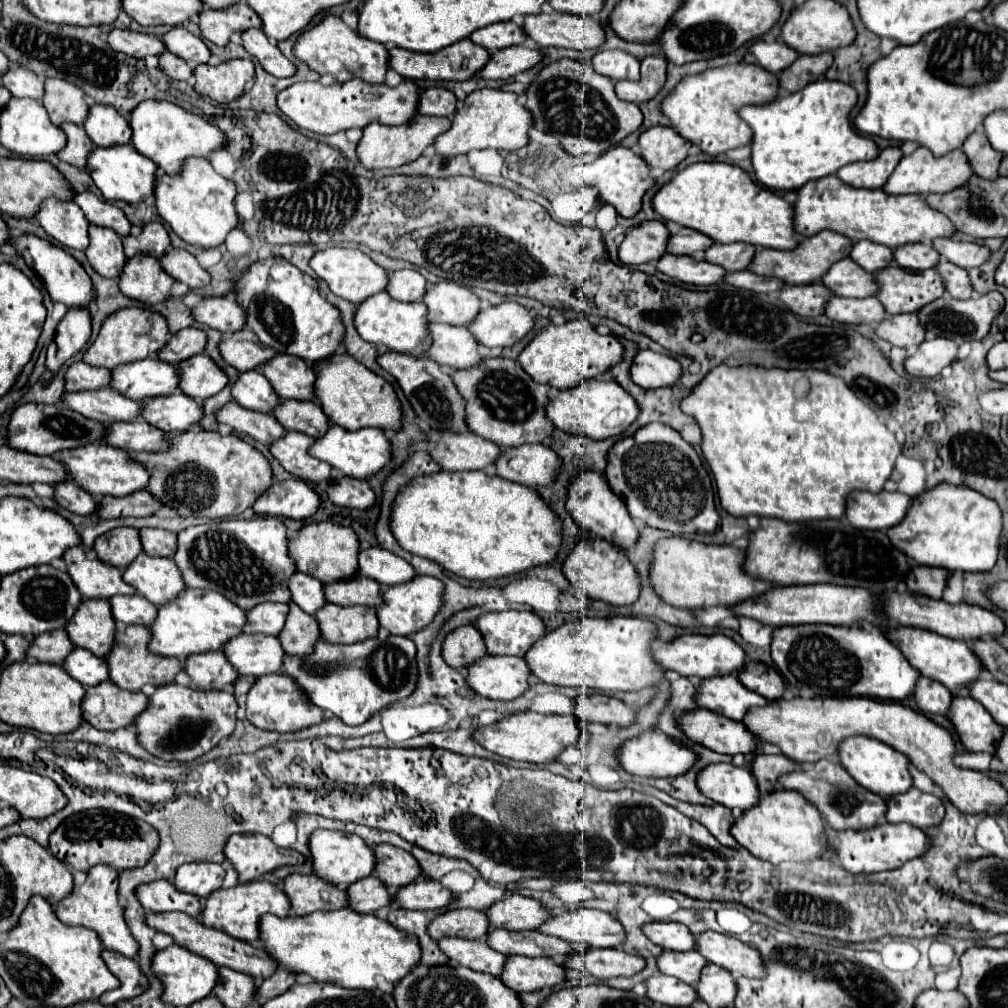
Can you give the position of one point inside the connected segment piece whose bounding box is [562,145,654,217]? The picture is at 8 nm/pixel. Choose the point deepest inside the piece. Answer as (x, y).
(621, 177)

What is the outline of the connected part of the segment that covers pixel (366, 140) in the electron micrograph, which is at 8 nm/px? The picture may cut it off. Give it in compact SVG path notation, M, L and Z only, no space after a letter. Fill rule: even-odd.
M416 115L404 125L380 125L380 123L370 123L364 127L362 137L356 147L356 155L362 161L366 169L384 169L384 167L400 167L408 161L414 161L416 157L422 155L426 147L430 147L442 131L450 129L450 119L448 117L424 117Z

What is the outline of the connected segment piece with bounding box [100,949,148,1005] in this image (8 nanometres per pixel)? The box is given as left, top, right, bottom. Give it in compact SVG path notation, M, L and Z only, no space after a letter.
M104 949L100 955L102 955L106 967L110 969L110 973L120 981L120 987L118 987L118 989L106 991L106 993L100 997L100 1003L102 1003L102 1005L116 1005L118 1001L122 1001L122 999L132 999L134 995L140 995L140 993L146 989L146 983L148 983L148 981L146 981L146 977L140 973L138 963L136 963L134 959L122 957L122 955L118 955L116 951L108 951L108 949Z

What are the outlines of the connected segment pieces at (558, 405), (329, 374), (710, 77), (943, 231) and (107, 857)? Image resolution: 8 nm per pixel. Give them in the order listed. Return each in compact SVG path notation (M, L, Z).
M594 379L594 383L582 383L574 391L558 391L550 395L550 403L546 405L546 415L558 429L574 435L586 435L590 439L608 439L622 435L640 415L640 407L636 399L622 389L616 381Z
M340 353L316 365L318 383L316 383L316 401L322 405L322 411L330 417L332 423L356 431L362 427L376 427L376 429L402 429L402 405L394 393L394 387L382 379L380 375L366 369L354 357Z
M736 63L712 67L696 75L686 75L662 99L660 109L670 119L670 125L692 145L700 147L708 155L718 155L750 143L750 127L746 127L742 119L738 119L738 107L768 103L776 95L778 83L774 83L774 73L768 73L758 65Z
M836 175L812 179L796 189L792 221L794 231L804 237L830 229L850 237L852 241L868 239L890 249L906 243L916 243L922 237L936 239L956 233L950 219L946 219L946 215L940 211L928 207L920 195L884 195L882 189L856 189L842 183Z
M104 809L96 811L96 817L92 813L70 815L50 835L50 851L76 871L88 871L98 863L112 865L116 871L132 869L144 865L156 847L158 847L158 833L154 831L152 825L148 825L142 819L134 819Z

